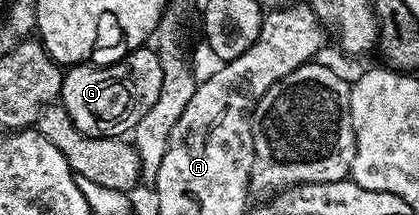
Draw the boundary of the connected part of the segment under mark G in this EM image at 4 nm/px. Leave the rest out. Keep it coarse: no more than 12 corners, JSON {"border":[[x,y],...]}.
{"border":[[157,49],[63,73],[82,134],[129,135],[157,103]]}

